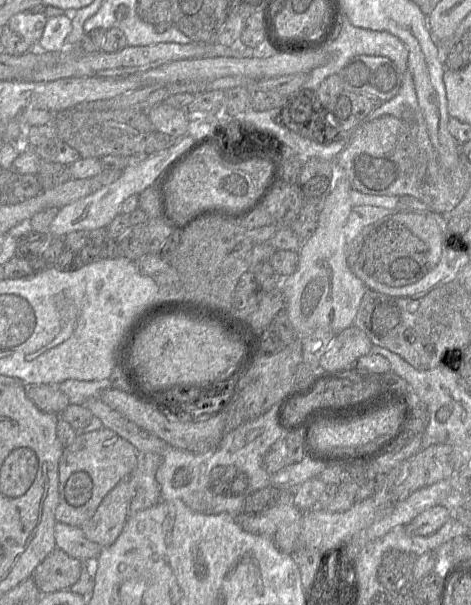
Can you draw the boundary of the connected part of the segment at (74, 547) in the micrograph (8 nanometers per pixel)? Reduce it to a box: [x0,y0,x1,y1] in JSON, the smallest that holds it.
[54,522,103,562]

